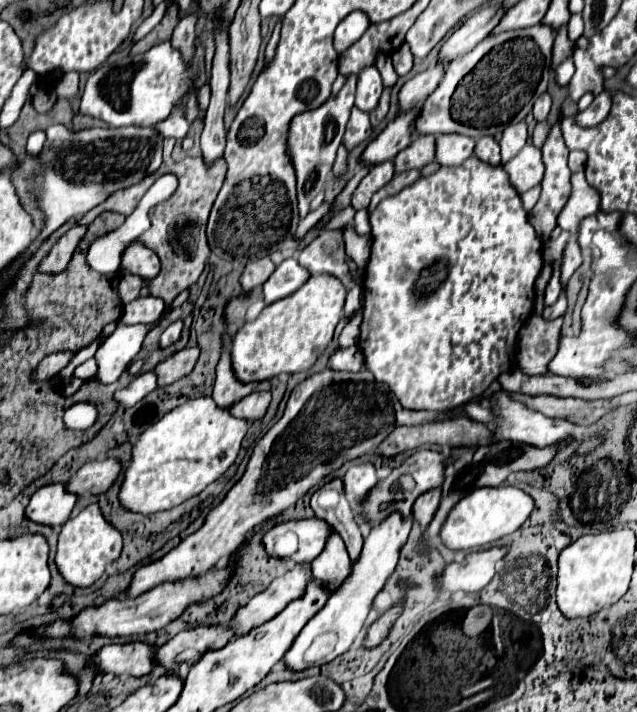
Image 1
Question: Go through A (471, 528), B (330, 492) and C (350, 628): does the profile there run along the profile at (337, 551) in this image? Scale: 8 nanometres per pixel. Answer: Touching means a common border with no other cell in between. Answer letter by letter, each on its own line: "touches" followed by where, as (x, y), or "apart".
A: apart
B: touches (344, 543)
C: touches (345, 580)

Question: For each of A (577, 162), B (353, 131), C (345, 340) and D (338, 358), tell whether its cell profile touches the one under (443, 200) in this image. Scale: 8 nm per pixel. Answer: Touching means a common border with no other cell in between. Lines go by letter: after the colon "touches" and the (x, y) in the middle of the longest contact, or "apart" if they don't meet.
A: touches (533, 228)
B: apart
C: touches (360, 325)
D: touches (362, 354)

